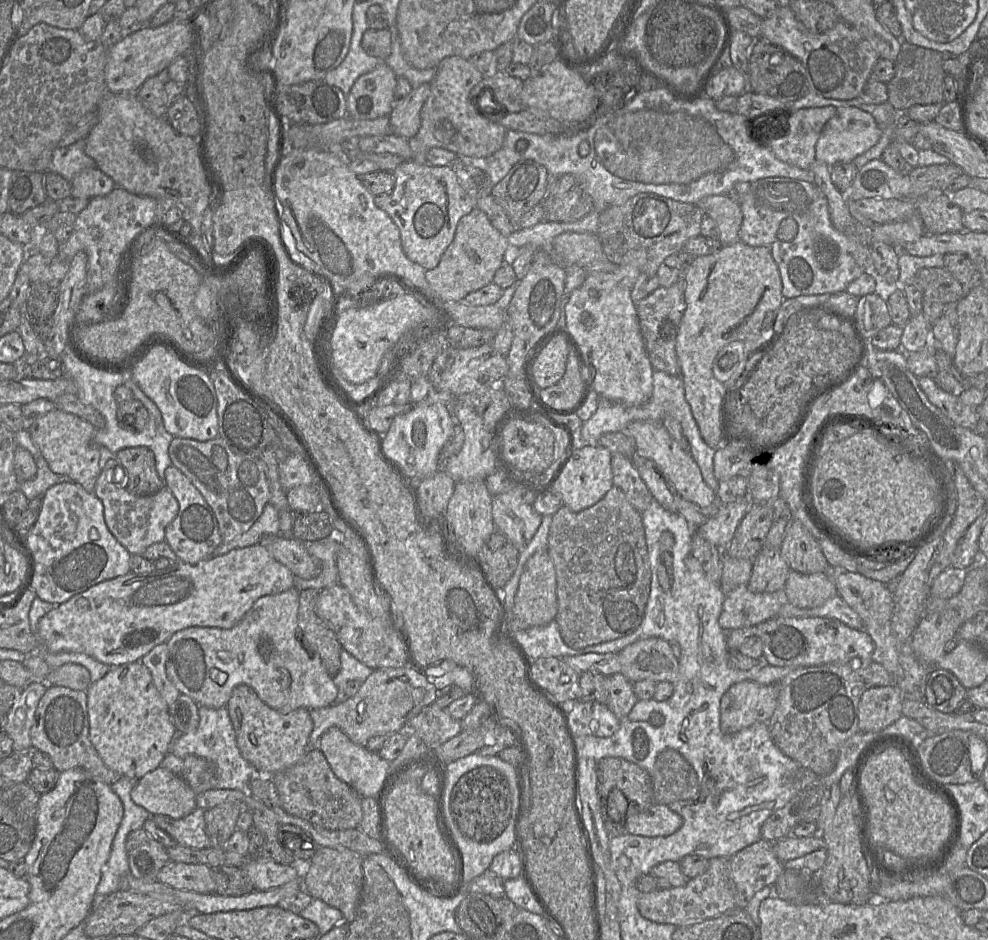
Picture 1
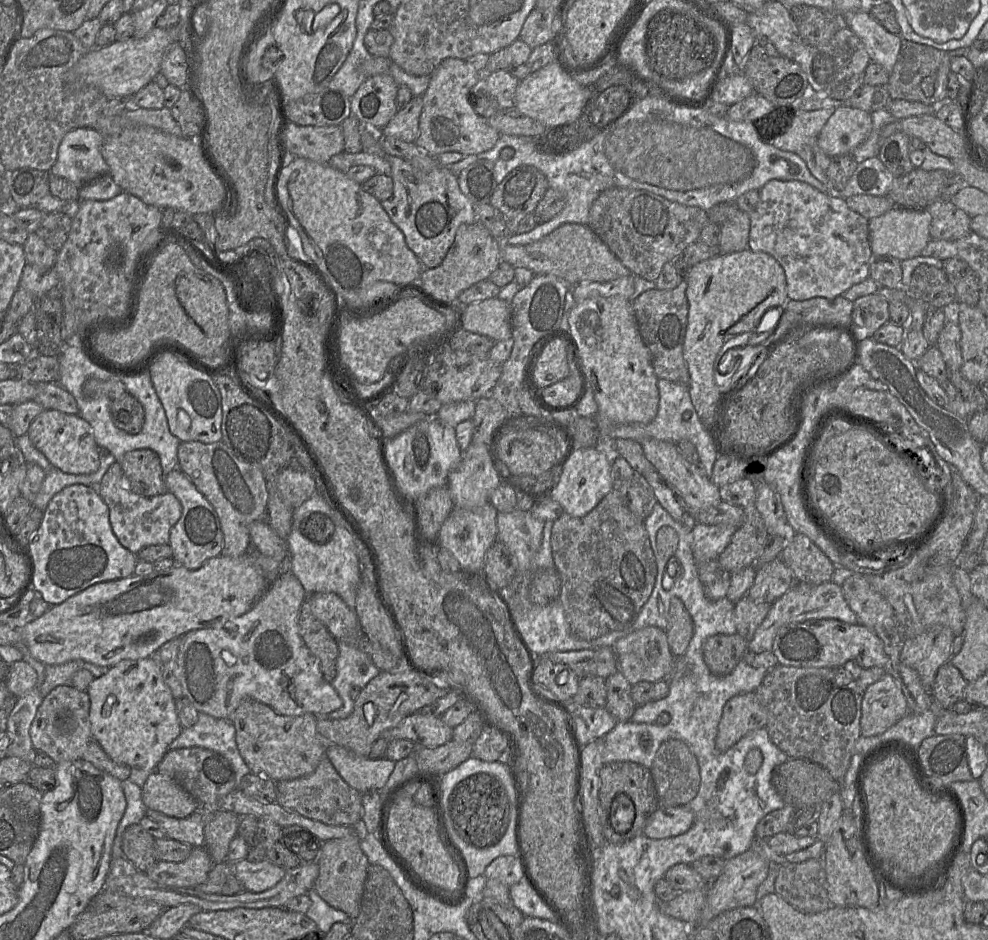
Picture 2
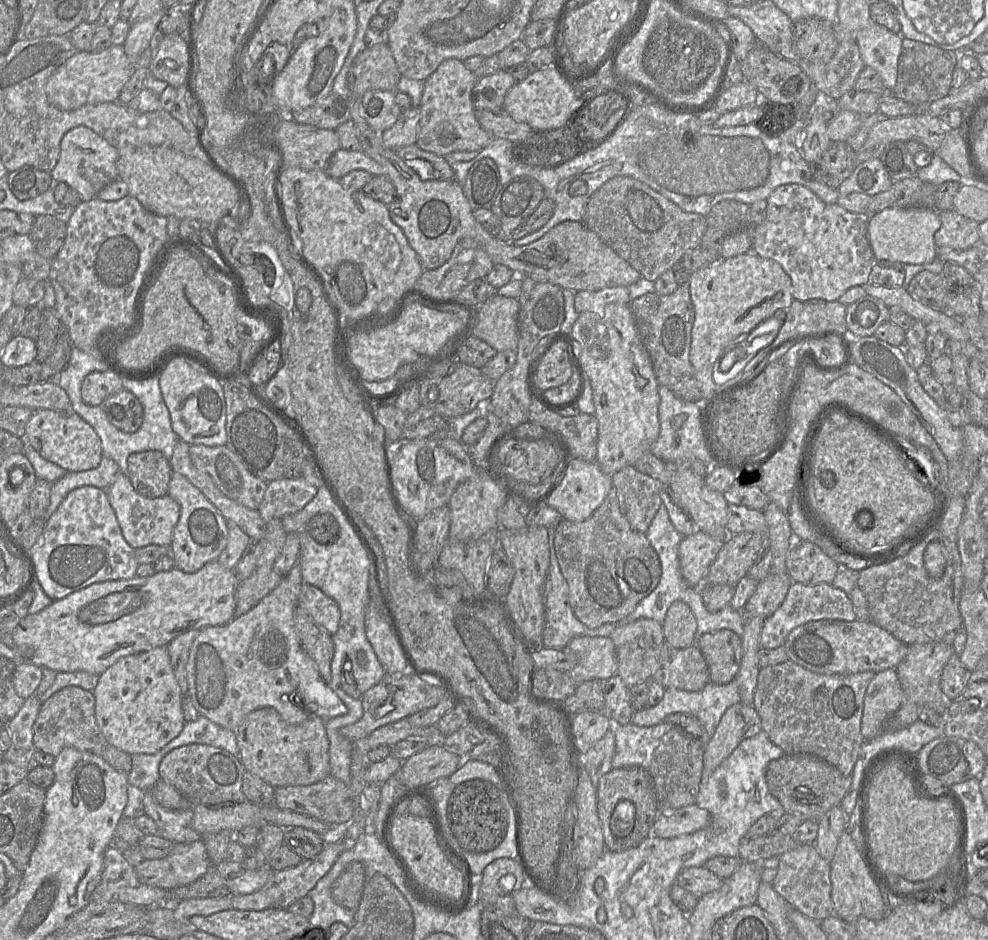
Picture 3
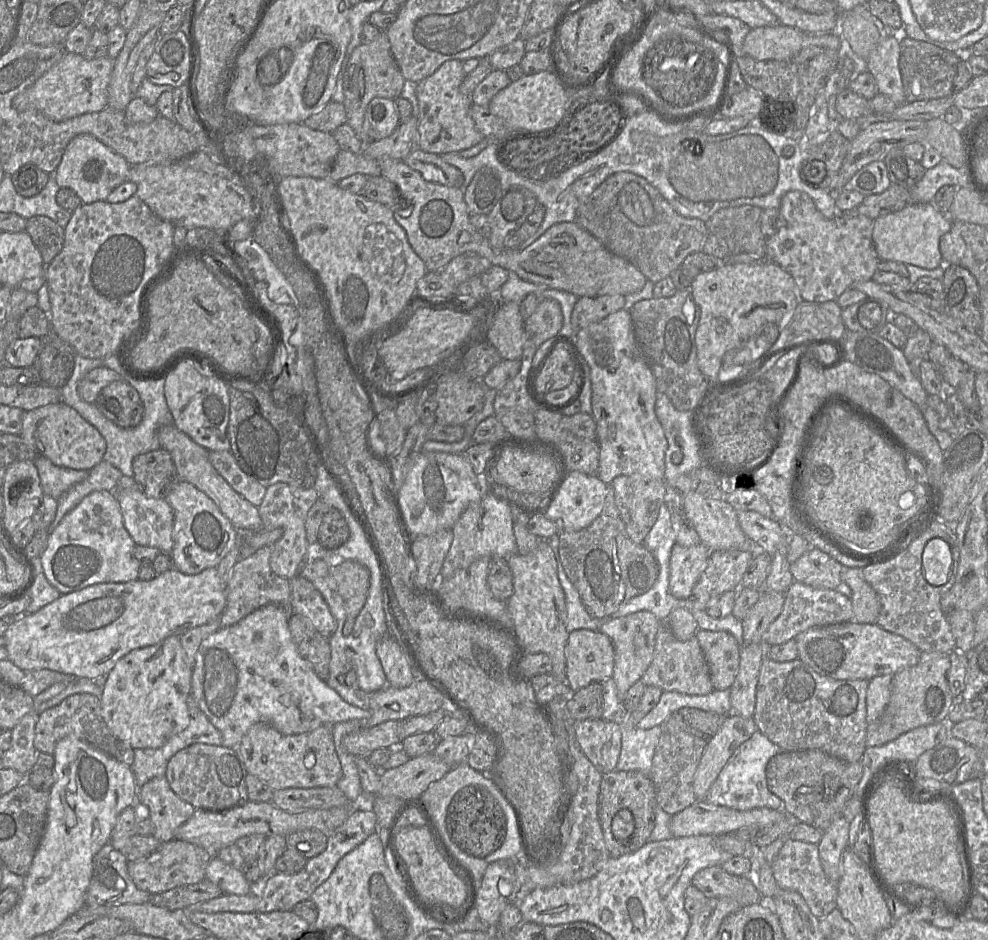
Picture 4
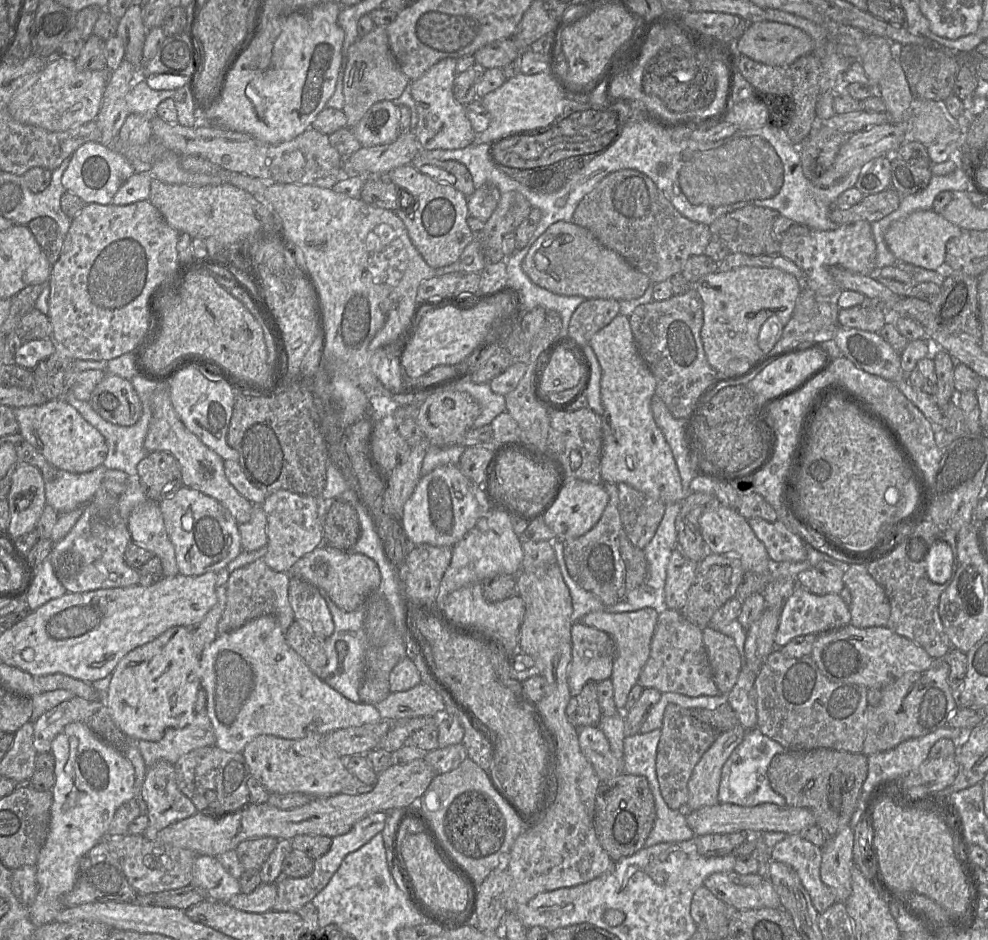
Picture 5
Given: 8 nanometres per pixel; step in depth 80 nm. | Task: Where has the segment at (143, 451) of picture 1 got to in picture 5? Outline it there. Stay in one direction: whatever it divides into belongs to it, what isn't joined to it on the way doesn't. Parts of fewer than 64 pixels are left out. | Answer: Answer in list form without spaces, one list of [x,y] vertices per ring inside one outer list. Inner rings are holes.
[[[166,451],[150,452],[138,463],[137,475],[147,499],[157,503],[183,486],[179,463]]]

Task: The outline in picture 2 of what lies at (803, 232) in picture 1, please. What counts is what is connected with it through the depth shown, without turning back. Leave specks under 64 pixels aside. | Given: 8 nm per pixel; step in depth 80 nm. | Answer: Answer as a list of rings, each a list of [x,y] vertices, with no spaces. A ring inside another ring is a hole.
[[[770,180],[759,190],[759,203],[749,214],[749,249],[771,255],[783,268],[789,300],[834,299],[869,277],[872,250],[868,219],[851,210],[845,198],[820,192],[801,181]]]

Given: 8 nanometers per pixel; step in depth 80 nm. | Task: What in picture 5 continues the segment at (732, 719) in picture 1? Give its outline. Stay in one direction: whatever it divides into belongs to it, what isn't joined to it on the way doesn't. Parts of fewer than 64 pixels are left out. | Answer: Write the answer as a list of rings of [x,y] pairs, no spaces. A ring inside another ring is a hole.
[[[738,724],[730,730],[717,734],[713,744],[692,771],[688,781],[688,802],[684,811],[690,812],[719,804],[718,790],[722,768],[746,733],[747,730]]]

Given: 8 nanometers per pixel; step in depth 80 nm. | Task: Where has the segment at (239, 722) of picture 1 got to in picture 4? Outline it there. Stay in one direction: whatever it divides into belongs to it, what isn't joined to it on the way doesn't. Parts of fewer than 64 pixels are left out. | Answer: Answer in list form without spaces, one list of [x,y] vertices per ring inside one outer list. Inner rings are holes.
[[[256,723],[243,736],[237,751],[247,773],[257,777],[273,790],[333,787],[342,777],[331,725],[321,725],[305,733],[285,735],[267,723]]]

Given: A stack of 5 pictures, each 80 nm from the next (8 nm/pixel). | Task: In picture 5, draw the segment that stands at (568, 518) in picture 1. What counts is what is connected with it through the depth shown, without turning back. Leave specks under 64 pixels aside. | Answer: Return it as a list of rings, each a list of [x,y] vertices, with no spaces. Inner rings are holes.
[[[603,483],[608,503],[599,521],[585,534],[563,541],[564,560],[571,578],[584,590],[597,596],[605,606],[619,602],[628,592],[641,587],[648,575],[648,563],[643,549],[635,547],[628,539],[618,511],[617,484]]]

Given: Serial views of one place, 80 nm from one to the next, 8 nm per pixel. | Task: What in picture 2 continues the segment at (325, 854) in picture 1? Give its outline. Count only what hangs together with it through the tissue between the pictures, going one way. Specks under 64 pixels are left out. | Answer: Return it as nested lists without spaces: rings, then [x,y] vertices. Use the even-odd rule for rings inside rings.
[[[357,832],[343,838],[323,842],[316,858],[319,874],[314,882],[313,889],[330,906],[345,912],[351,920],[356,919],[360,912],[369,866],[366,855],[360,849],[360,840],[361,832]]]

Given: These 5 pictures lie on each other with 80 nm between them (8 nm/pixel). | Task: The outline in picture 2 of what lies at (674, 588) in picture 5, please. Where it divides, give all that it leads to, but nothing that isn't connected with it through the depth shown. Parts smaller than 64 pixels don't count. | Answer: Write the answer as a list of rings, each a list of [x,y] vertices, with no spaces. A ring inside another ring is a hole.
[[[696,523],[692,529],[692,551],[697,566],[716,560],[729,544],[738,525]]]

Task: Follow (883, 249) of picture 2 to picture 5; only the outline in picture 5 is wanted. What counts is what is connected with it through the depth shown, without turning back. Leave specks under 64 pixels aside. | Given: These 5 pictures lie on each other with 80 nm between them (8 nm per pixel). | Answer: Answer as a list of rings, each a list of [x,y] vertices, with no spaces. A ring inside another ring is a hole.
[[[933,209],[919,210],[894,222],[885,233],[885,242],[898,261],[935,271],[941,269],[945,262],[947,242],[951,238],[960,236],[962,231],[963,229]]]

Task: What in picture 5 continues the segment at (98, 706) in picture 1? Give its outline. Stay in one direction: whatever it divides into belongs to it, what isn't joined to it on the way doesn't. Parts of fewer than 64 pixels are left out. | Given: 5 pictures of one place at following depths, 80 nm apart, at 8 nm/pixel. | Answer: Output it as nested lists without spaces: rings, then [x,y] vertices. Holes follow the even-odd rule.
[[[171,627],[153,641],[132,650],[120,660],[111,675],[105,705],[115,724],[129,738],[156,742],[168,729],[184,728],[194,719],[195,702],[201,689],[201,670],[200,655],[193,650],[189,627]]]

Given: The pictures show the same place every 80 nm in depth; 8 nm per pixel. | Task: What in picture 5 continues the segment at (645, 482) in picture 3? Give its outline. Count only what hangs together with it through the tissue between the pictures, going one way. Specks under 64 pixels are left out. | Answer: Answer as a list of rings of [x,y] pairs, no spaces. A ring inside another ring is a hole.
[[[618,483],[618,511],[629,541],[644,549],[663,518],[666,505],[626,483]]]

